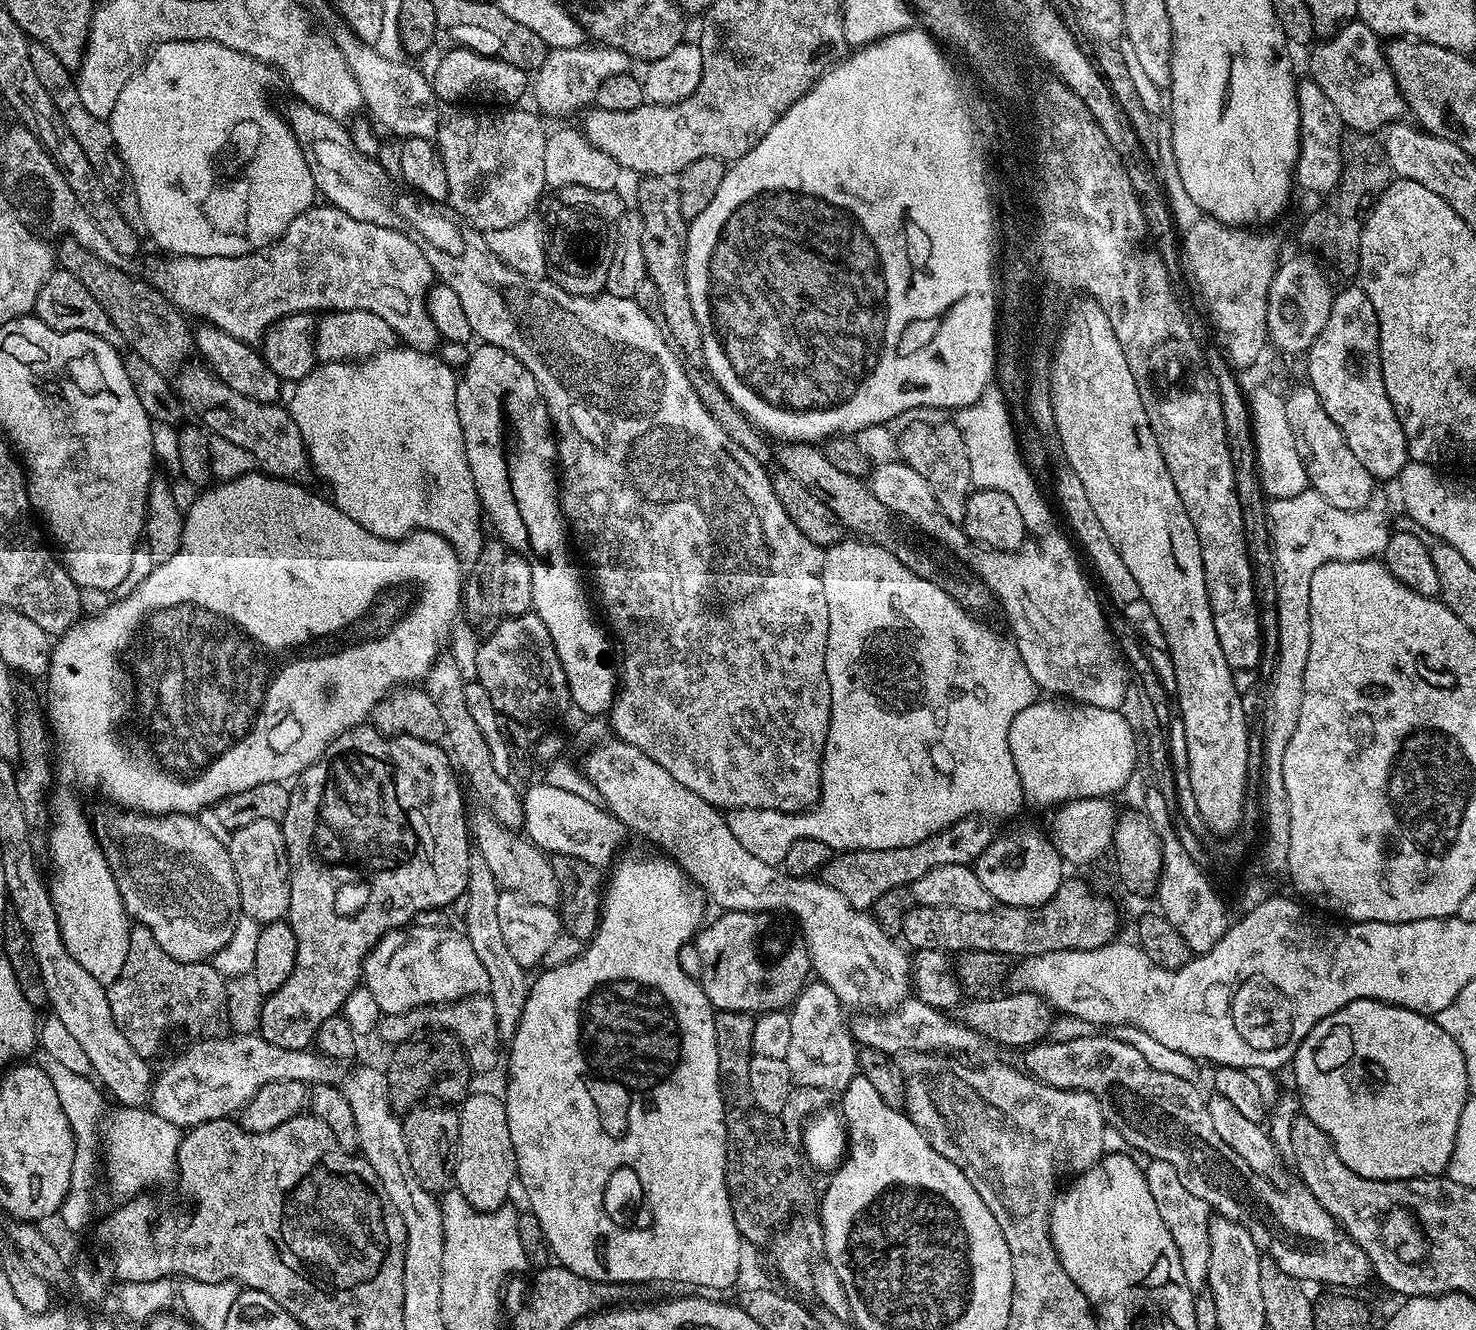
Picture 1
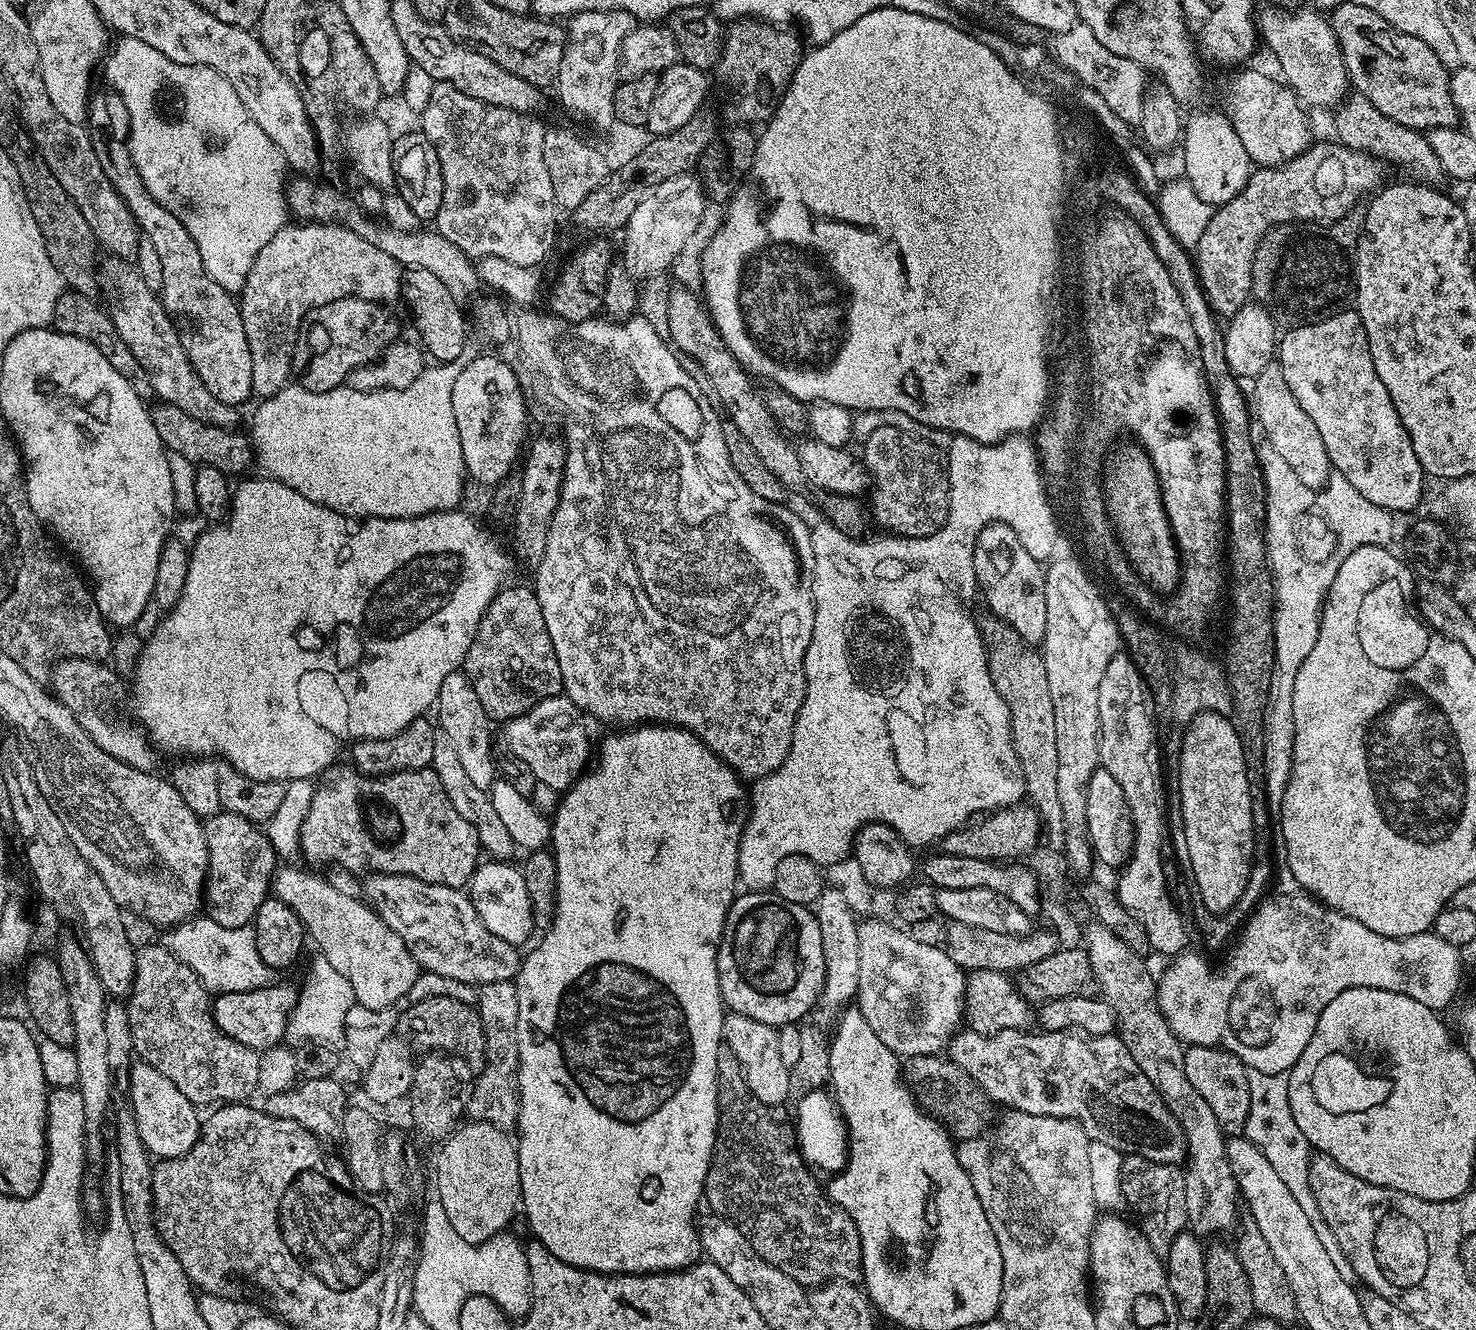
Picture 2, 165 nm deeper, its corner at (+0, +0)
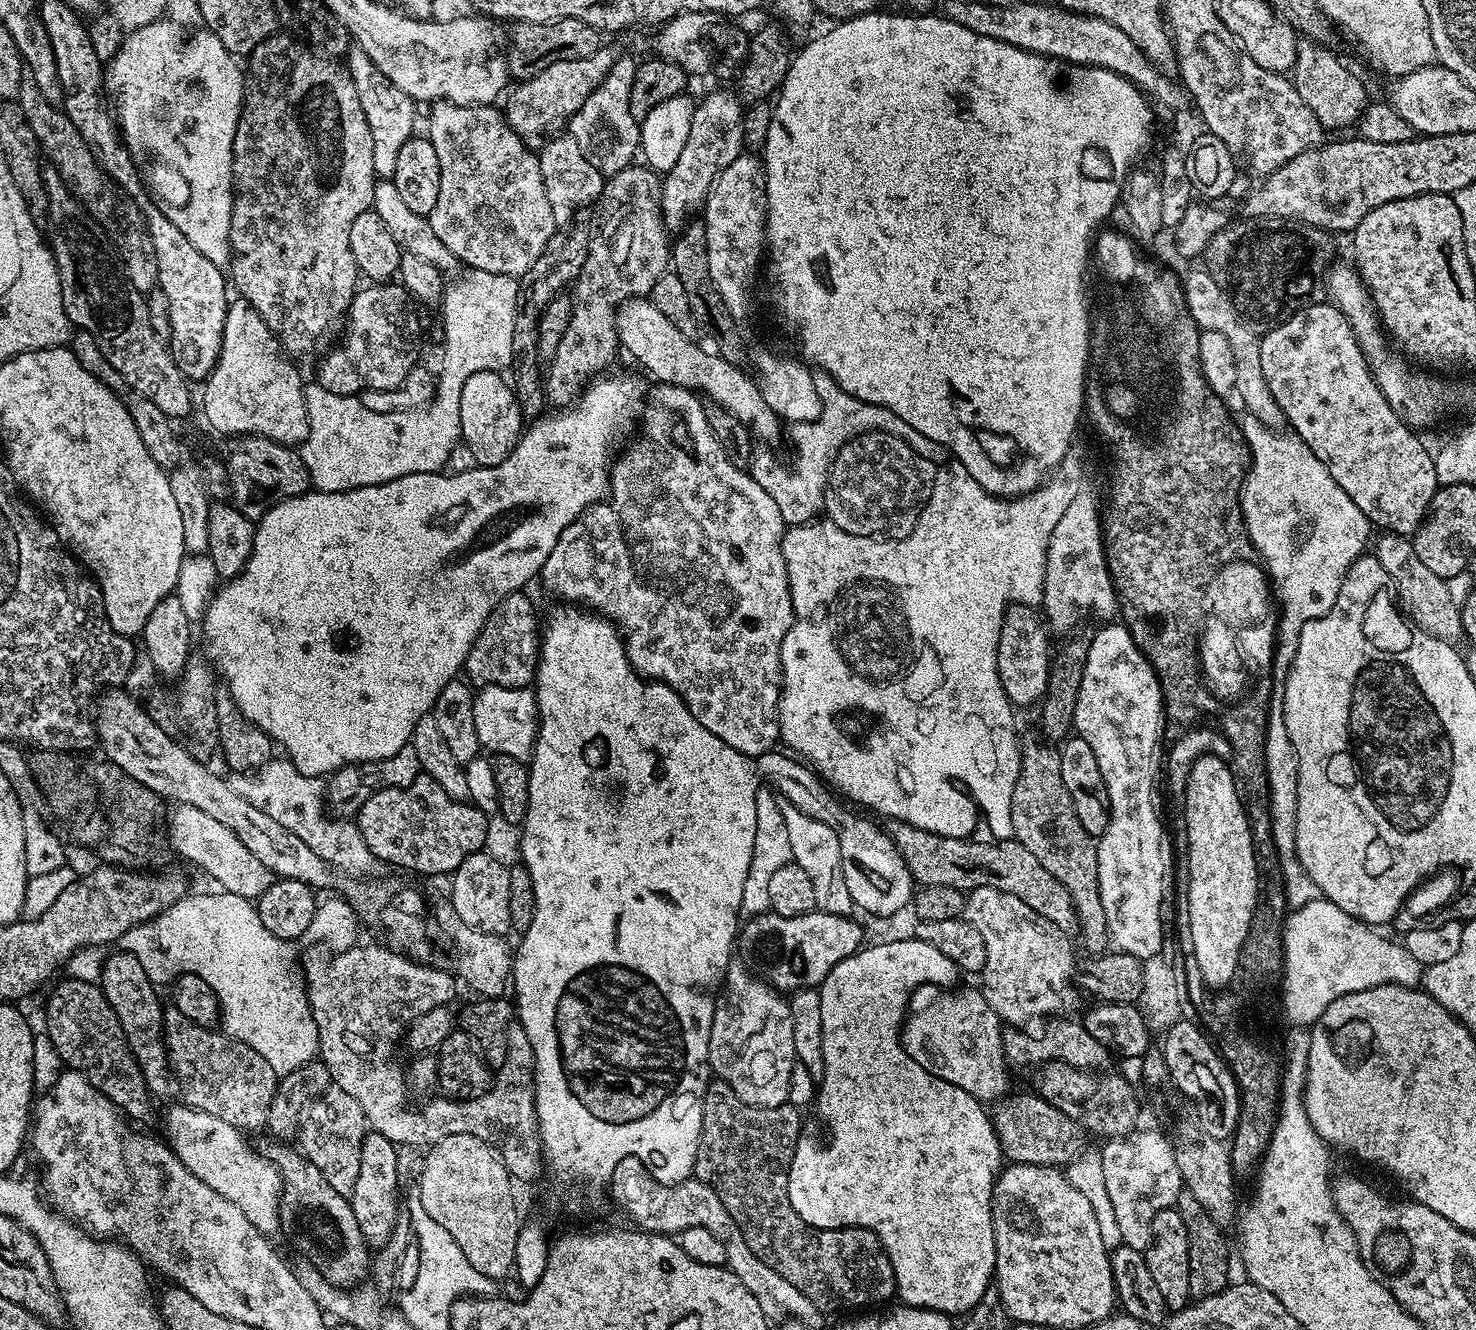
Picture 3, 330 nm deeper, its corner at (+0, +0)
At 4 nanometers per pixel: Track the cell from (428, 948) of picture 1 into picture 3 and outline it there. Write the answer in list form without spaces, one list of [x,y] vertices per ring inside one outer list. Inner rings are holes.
[[[189,804],[175,805],[172,813],[168,816],[168,840],[172,843],[172,848],[180,856],[185,856],[192,864],[197,864],[208,876],[213,876],[217,880],[219,887],[230,894],[238,894],[242,898],[255,901],[266,890],[270,890],[274,874],[222,822],[217,822],[215,818],[210,818],[210,814],[205,814],[203,810],[198,810],[198,806]]]

